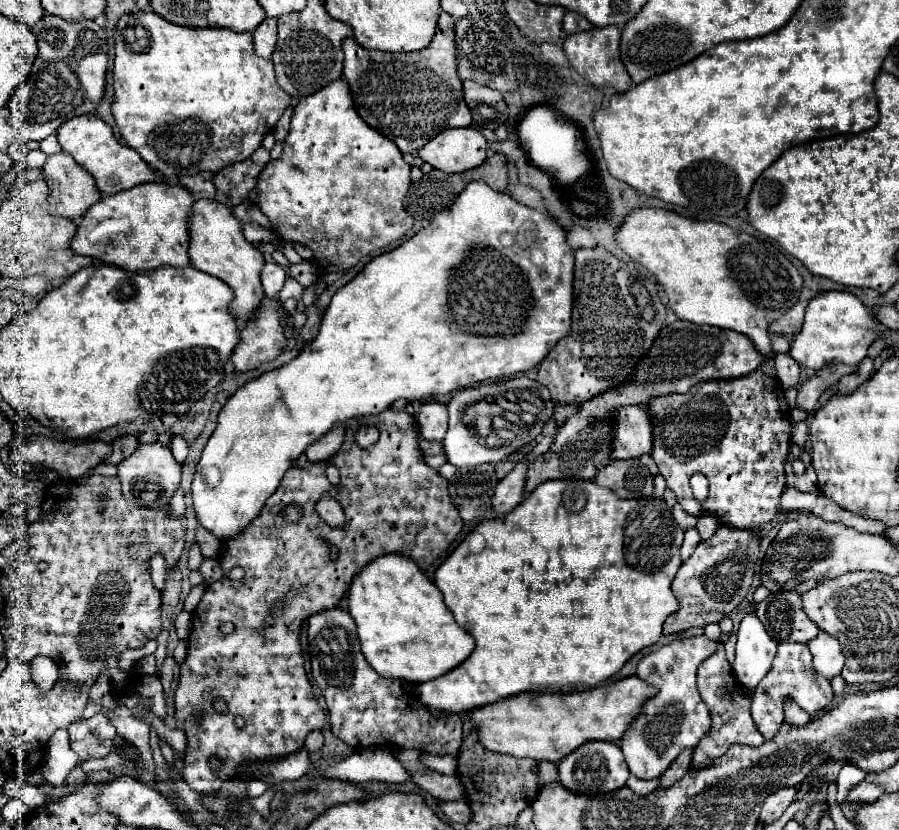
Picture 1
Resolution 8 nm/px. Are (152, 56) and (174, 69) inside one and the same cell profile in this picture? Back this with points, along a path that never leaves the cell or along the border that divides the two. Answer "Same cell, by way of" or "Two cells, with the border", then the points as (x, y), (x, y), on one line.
Same cell, by way of (164, 62)

